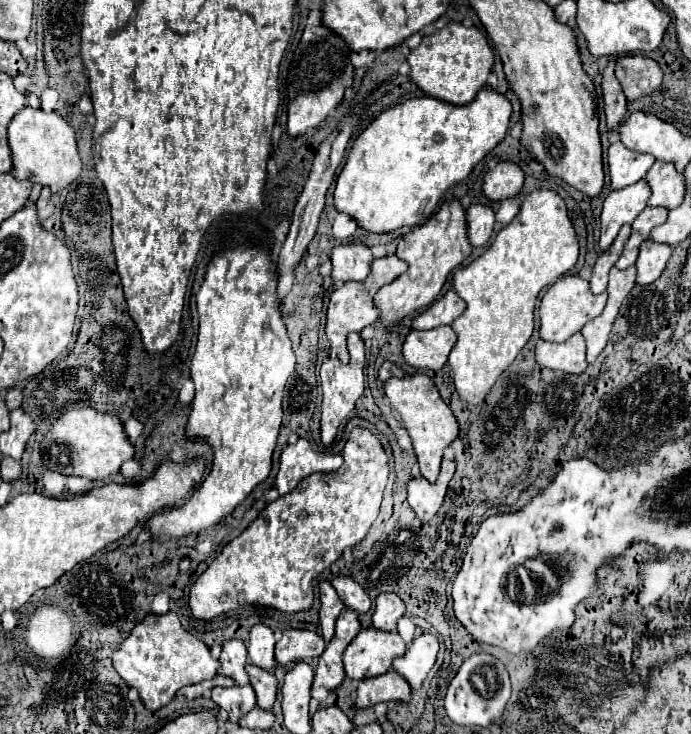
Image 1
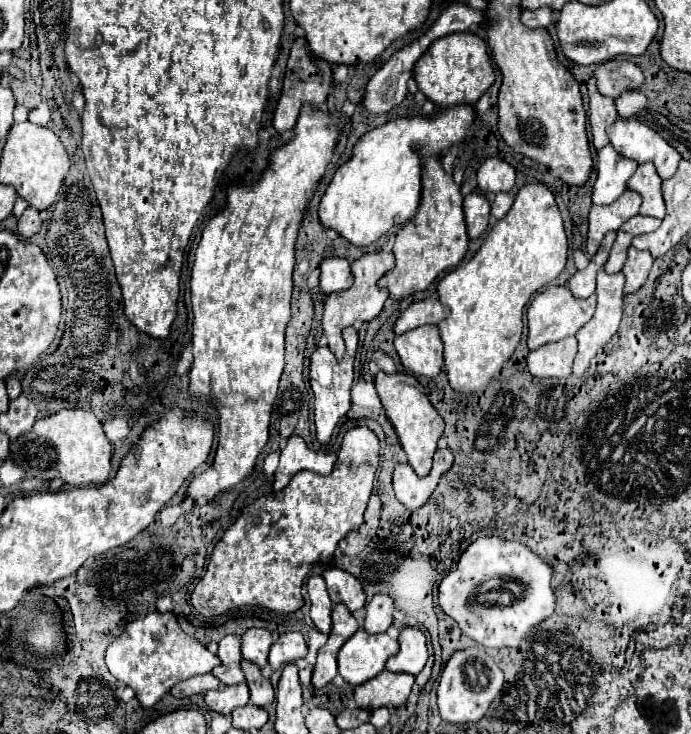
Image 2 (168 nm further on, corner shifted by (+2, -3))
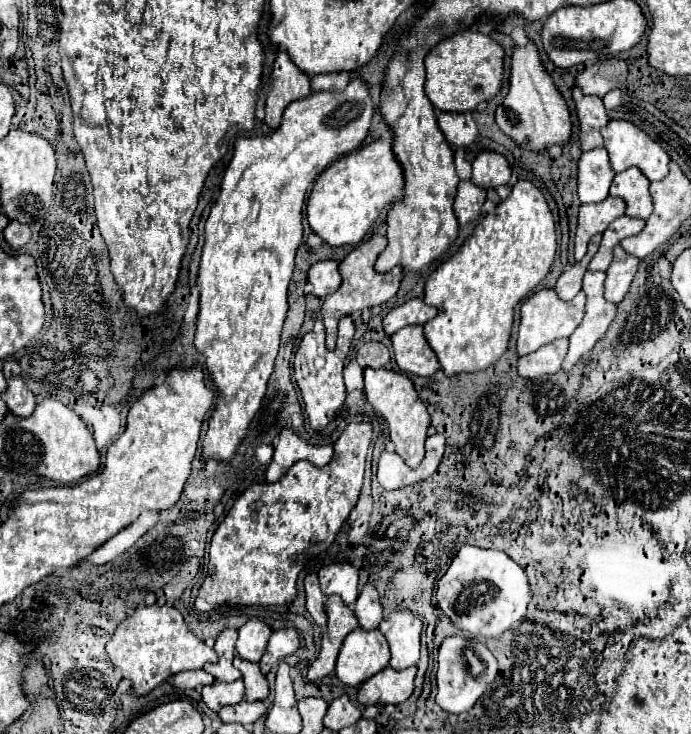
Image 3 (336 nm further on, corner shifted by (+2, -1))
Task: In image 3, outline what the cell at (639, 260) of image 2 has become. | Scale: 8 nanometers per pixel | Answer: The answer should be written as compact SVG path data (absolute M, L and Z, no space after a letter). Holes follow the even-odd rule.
M615 245L613 249L613 261L609 265L609 269L605 271L607 279L605 279L605 299L611 303L619 303L625 293L629 291L629 285L637 273L639 267L639 259L629 257L627 253L623 253L621 245Z

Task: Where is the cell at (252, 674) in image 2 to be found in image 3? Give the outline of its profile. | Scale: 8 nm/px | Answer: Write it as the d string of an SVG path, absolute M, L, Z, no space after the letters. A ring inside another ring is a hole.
M235 657L233 665L241 671L245 683L245 701L263 701L269 695L269 685L265 675L259 671L257 663L249 663L245 659Z

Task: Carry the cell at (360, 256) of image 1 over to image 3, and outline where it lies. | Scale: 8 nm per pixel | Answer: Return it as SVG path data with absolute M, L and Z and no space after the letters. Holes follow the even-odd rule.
M319 261L307 271L307 281L313 285L313 295L323 299L335 293L341 285L337 261Z

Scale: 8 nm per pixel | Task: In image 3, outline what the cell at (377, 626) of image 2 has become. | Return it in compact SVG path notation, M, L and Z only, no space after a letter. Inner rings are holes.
M365 585L361 589L361 593L353 605L353 611L355 611L355 617L359 619L361 629L365 629L365 631L371 631L381 623L383 609L379 603L377 589L373 585Z

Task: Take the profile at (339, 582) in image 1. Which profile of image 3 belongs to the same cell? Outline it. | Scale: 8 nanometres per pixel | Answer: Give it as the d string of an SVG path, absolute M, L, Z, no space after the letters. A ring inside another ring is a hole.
M331 563L321 567L319 583L325 595L335 593L345 601L345 605L353 605L353 601L357 599L359 593L357 569L351 563Z

